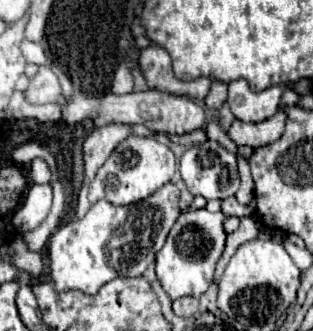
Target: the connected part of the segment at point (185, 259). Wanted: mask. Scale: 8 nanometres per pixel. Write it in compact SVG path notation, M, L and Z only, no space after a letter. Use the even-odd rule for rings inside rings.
M206 208L182 210L176 224L172 226L164 248L156 254L156 276L164 292L176 300L182 296L200 298L212 284L214 268L224 252L226 232L224 232L224 212L208 212Z

